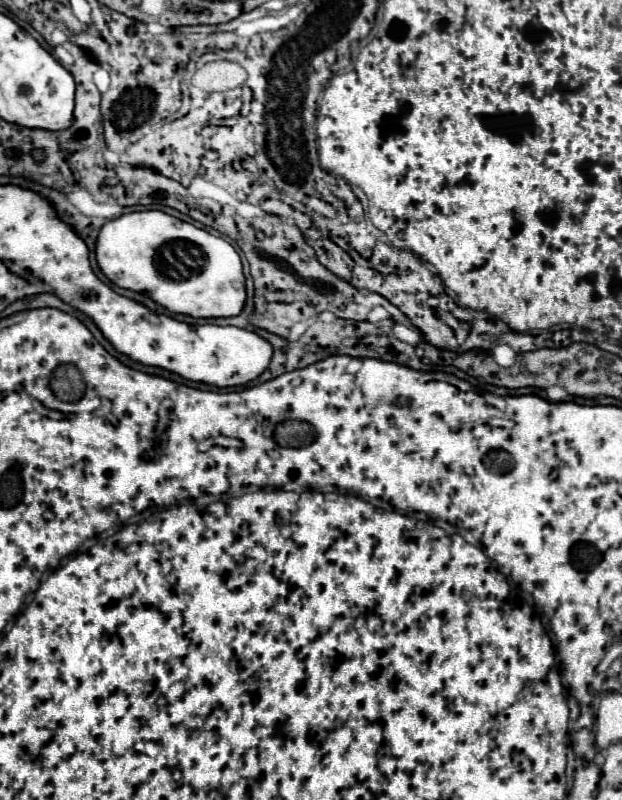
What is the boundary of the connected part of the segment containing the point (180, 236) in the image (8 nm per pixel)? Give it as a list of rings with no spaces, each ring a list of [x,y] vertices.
[[[135,211],[107,221],[99,231],[95,255],[111,283],[147,293],[171,313],[195,319],[233,317],[245,305],[245,277],[237,251],[225,239],[163,211]]]

